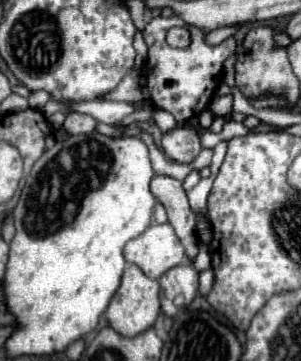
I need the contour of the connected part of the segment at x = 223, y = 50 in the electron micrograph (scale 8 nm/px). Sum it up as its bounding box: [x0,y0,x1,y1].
[144,17,236,121]

